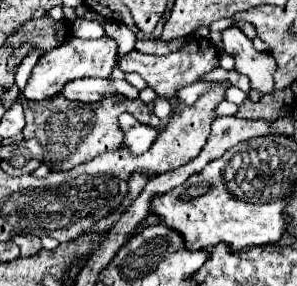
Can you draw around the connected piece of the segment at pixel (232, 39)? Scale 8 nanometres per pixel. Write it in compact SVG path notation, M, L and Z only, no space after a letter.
M237 28L223 32L223 50L233 56L235 70L249 78L251 90L261 94L273 92L275 60L271 60L269 52L257 52L253 42Z

